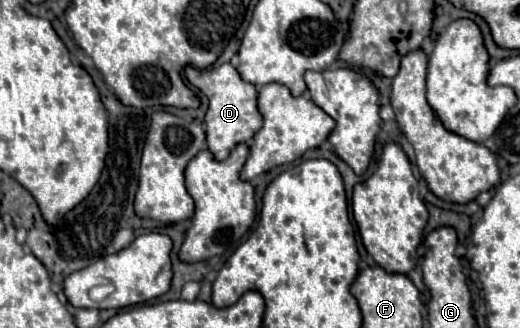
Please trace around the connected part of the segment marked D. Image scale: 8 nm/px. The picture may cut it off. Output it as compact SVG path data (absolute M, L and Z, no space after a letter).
M229 62L207 70L197 70L193 66L187 66L185 78L209 98L209 110L205 114L207 148L211 150L215 160L225 160L237 144L249 142L263 124L261 114L257 110L257 90L253 84L243 82L239 72Z

